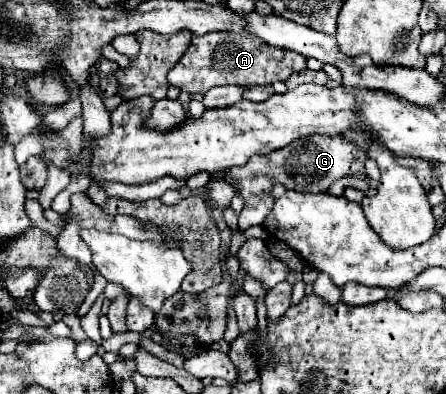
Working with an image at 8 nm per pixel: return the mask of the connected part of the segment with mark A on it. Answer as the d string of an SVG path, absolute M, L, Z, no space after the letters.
M210 32L206 36L194 36L186 54L168 72L168 82L180 90L192 94L206 94L214 86L256 86L274 84L278 80L288 80L290 74L304 70L306 58L302 54L274 48L256 36L238 36L234 32Z

